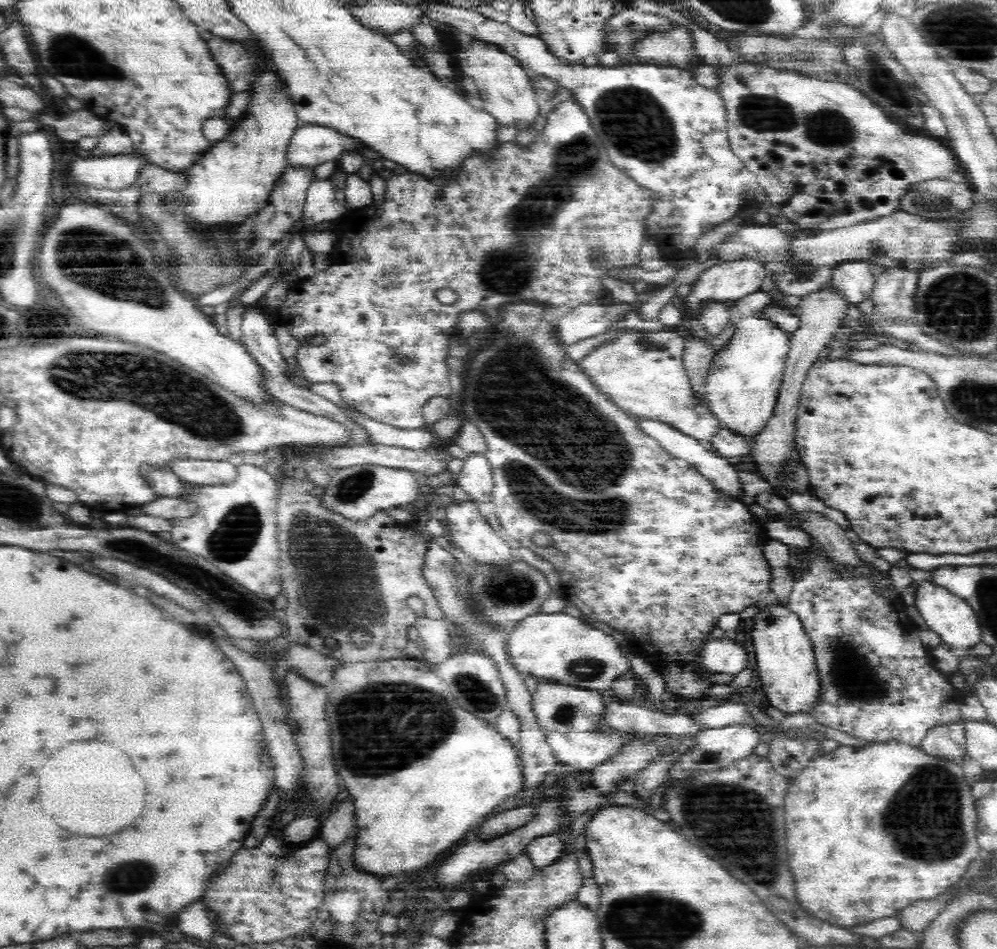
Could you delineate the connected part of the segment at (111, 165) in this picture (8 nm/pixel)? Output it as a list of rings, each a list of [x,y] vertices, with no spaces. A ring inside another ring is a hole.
[[[134,153],[130,158],[79,159],[72,163],[71,176],[88,187],[123,189],[136,180],[138,168],[146,164]]]

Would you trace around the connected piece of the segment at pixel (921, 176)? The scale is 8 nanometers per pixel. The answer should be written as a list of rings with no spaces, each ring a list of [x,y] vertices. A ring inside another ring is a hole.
[[[743,58],[734,64],[714,67],[720,79],[714,92],[726,111],[727,135],[733,154],[752,176],[759,178],[779,214],[804,228],[836,230],[888,216],[897,210],[900,198],[912,184],[961,170],[948,146],[932,136],[904,132],[850,84],[817,80]]]

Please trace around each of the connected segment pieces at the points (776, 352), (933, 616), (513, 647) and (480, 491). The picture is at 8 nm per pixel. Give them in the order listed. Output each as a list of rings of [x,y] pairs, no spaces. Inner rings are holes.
[[[758,313],[741,319],[730,331],[729,337],[718,345],[712,366],[707,378],[706,405],[716,417],[721,428],[730,431],[736,438],[750,444],[766,431],[770,420],[775,416],[775,408],[779,402],[780,389],[785,377],[785,366],[788,360],[789,333],[774,327],[768,320],[762,319]]]
[[[933,580],[915,582],[915,586],[914,606],[916,606],[920,616],[924,618],[924,622],[928,625],[928,630],[935,632],[945,644],[952,648],[956,647],[959,650],[980,643],[981,633],[978,619],[976,618],[975,611],[966,604],[964,599],[952,594],[947,588],[938,585]]]
[[[538,612],[519,620],[504,642],[508,666],[522,680],[530,676],[538,683],[554,683],[589,691],[610,689],[616,676],[628,671],[626,656],[629,652],[612,636],[597,630],[594,623],[562,612]]]
[[[485,456],[467,457],[460,472],[454,475],[454,480],[454,488],[468,494],[473,504],[492,501],[492,468]]]

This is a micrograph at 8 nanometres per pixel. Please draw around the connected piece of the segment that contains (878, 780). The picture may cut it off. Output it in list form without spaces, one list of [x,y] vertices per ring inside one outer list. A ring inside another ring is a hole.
[[[872,740],[871,745],[864,745],[863,747],[845,747],[844,745],[840,745],[838,748],[833,750],[831,753],[827,755],[816,756],[814,759],[805,766],[805,768],[800,772],[799,776],[796,776],[793,779],[788,787],[788,792],[786,794],[786,798],[784,799],[783,810],[785,811],[785,833],[786,833],[786,851],[788,851],[788,872],[792,875],[793,884],[796,884],[796,888],[793,888],[793,898],[796,899],[796,904],[800,907],[801,914],[806,915],[808,919],[818,919],[822,923],[828,923],[830,925],[834,925],[837,927],[842,927],[844,929],[852,928],[852,926],[866,924],[872,922],[873,920],[878,920],[878,918],[888,918],[888,916],[895,916],[902,910],[905,906],[916,902],[916,900],[924,899],[924,898],[932,898],[932,896],[936,896],[936,894],[940,894],[940,892],[944,891],[948,886],[959,882],[963,877],[966,876],[968,866],[970,866],[970,860],[974,860],[974,858],[981,855],[980,847],[978,847],[978,843],[976,843],[976,809],[974,809],[975,800],[972,798],[970,786],[966,786],[966,782],[964,782],[963,770],[960,765],[956,765],[950,761],[942,760],[940,758],[934,758],[932,756],[928,756],[928,754],[924,753],[924,751],[920,749],[914,749],[914,747],[909,747],[908,745],[904,745],[902,743],[896,742],[885,742],[885,743],[876,743]]]

